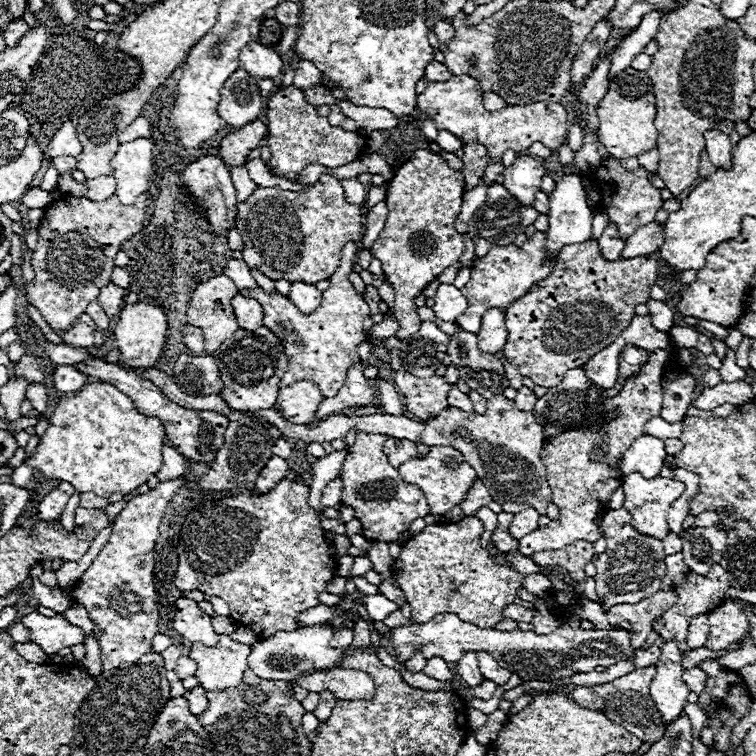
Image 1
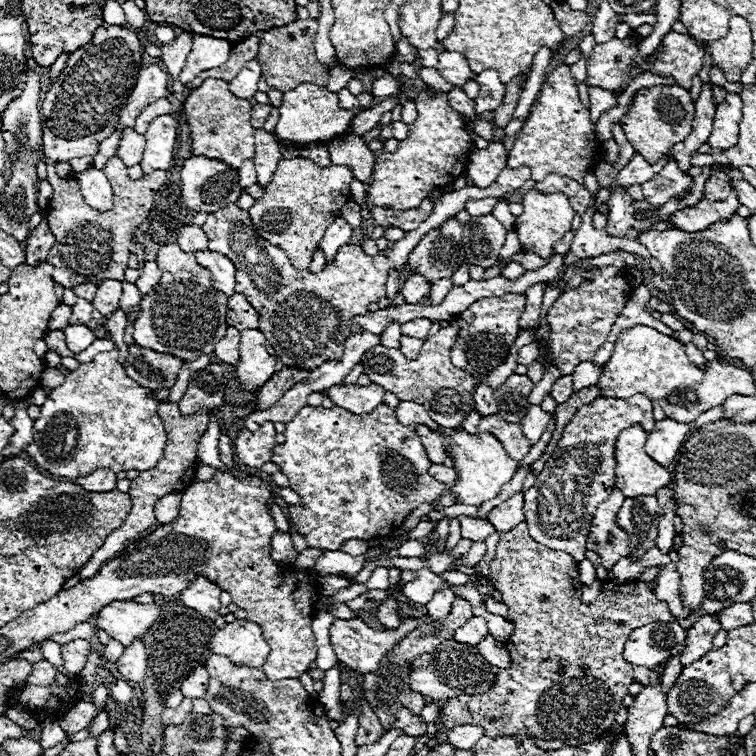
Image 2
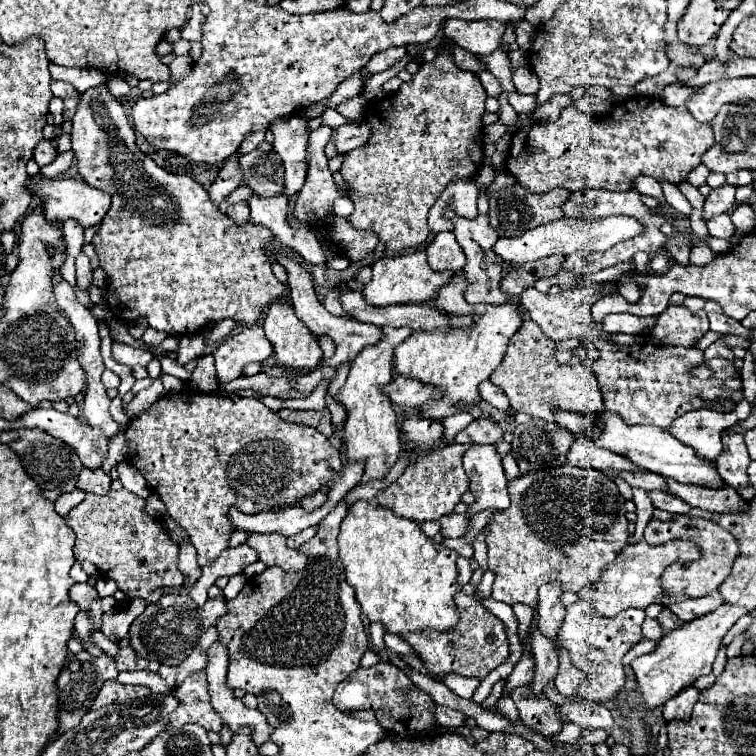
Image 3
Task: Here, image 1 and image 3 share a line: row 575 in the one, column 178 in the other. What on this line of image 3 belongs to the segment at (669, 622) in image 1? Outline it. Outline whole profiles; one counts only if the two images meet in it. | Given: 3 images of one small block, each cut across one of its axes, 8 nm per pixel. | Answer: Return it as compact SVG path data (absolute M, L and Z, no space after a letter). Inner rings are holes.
M196 672L194 676L186 678L174 690L174 694L180 700L180 706L170 716L172 726L180 728L188 722L194 722L194 724L204 726L206 730L220 732L222 720L220 720L220 714L216 714L214 708L210 706L210 696L208 696L204 672Z

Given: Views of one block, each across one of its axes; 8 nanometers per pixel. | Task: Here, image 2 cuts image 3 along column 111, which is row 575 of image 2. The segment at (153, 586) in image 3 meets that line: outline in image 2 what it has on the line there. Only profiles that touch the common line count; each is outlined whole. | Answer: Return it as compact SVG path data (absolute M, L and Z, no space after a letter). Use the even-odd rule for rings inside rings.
M526 522L500 534L496 554L490 560L490 576L496 590L502 594L502 602L508 606L510 622L514 622L514 634L506 642L510 652L510 668L496 676L494 686L486 694L460 694L446 700L440 710L442 728L452 730L454 726L480 726L486 736L526 734L532 736L536 746L542 750L558 750L560 746L580 746L596 740L602 732L614 726L614 716L622 706L622 698L628 694L628 686L638 682L642 686L656 686L660 674L644 666L634 666L622 658L624 644L632 630L650 622L672 620L666 602L658 602L654 596L654 582L628 582L628 584L602 584L602 592L592 606L582 604L578 578L578 562L570 554L550 550L534 542L528 534Z

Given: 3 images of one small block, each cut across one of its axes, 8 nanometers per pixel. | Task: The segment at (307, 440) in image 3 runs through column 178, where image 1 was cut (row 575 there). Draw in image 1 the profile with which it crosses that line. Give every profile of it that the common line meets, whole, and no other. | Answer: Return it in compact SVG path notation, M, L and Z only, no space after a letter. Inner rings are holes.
M466 516L456 524L426 526L402 544L402 552L392 564L392 576L412 606L412 622L424 624L444 612L452 612L480 628L494 628L504 620L504 606L518 598L524 574L508 564L496 564L494 556L500 552L496 552L494 542L488 550L482 548L482 532L484 524L474 516Z

